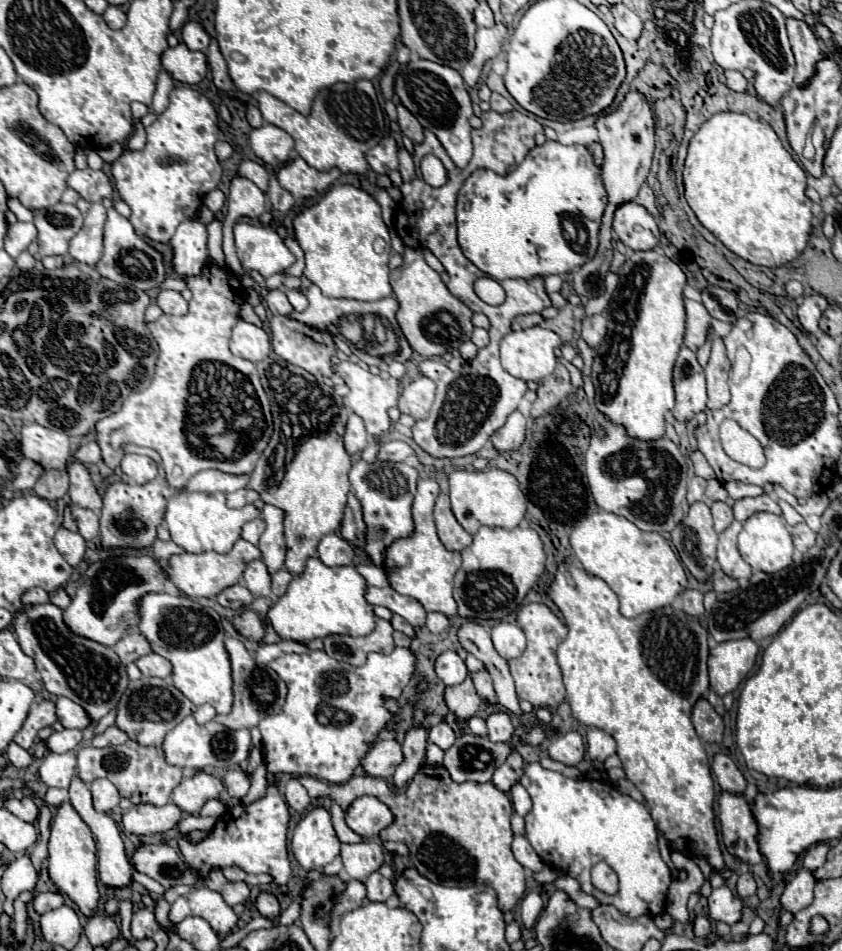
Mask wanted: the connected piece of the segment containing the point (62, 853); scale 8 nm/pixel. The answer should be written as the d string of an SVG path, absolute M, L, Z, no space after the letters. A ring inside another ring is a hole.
M62 803L52 821L52 833L48 843L48 873L60 893L70 897L84 917L96 915L100 907L98 871L96 871L96 843L90 827L78 817L70 803Z

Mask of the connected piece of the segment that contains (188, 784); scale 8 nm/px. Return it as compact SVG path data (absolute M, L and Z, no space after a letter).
M198 773L188 779L184 779L172 793L170 801L176 803L182 811L196 815L202 805L210 799L218 799L224 785L218 777L212 777L208 773Z

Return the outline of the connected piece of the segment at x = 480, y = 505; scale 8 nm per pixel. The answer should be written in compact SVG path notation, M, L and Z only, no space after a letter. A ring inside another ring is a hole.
M490 467L482 471L466 471L456 469L448 475L450 483L450 501L452 501L452 513L458 519L458 523L468 531L476 533L482 525L490 527L502 527L502 529L514 529L520 525L526 513L526 497L516 481L516 477L508 471Z

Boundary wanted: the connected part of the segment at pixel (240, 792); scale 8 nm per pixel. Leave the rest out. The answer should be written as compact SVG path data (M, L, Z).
M230 769L226 775L224 775L224 785L230 793L230 797L236 797L236 799L242 799L250 787L250 779L246 777L246 773L242 769Z

